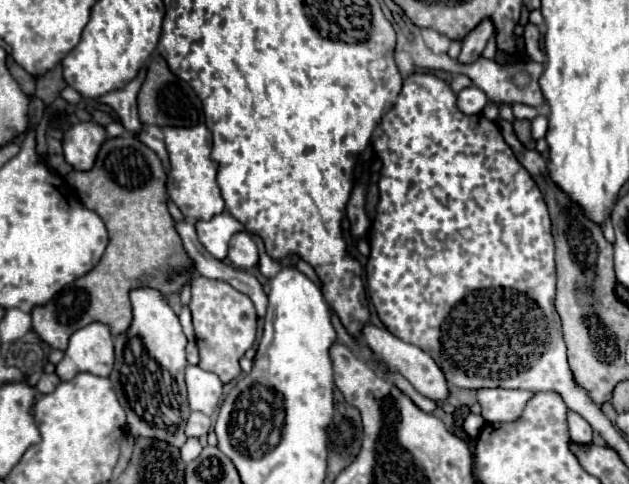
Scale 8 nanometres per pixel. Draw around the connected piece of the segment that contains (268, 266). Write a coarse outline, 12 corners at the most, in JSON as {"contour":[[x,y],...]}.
{"contour":[[255,237],[259,247],[259,271],[265,279],[277,273],[279,263],[269,259],[261,239]]}

